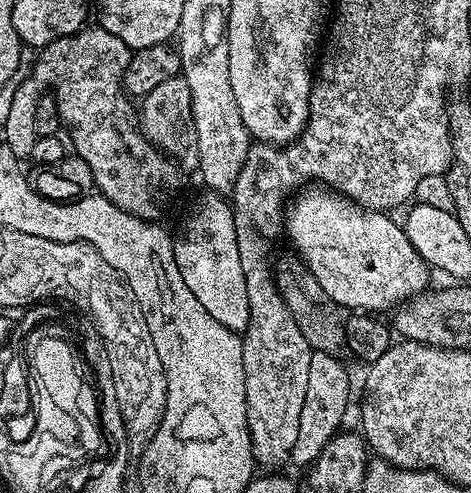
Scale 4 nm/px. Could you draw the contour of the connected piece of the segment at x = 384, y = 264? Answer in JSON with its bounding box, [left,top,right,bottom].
[285,188,432,312]

